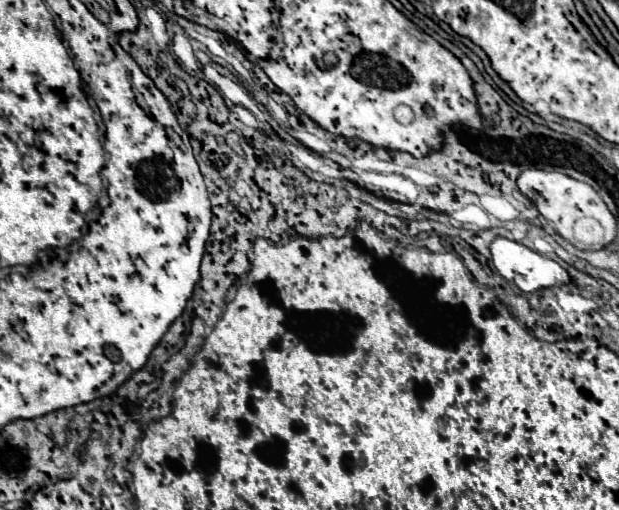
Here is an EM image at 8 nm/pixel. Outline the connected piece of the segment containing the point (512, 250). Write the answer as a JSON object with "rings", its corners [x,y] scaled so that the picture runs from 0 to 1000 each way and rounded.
{"rings":[[[803,465],[793,476],[793,496],[796,496],[796,516],[800,516],[800,527],[806,531],[806,539],[816,543],[822,555],[835,559],[845,575],[861,575],[861,571],[871,571],[871,567],[897,563],[897,559],[922,559],[926,555],[919,535],[903,516],[897,516],[887,504],[877,504],[877,500],[858,492],[855,484],[835,476],[835,473],[822,473],[816,465]]]}

